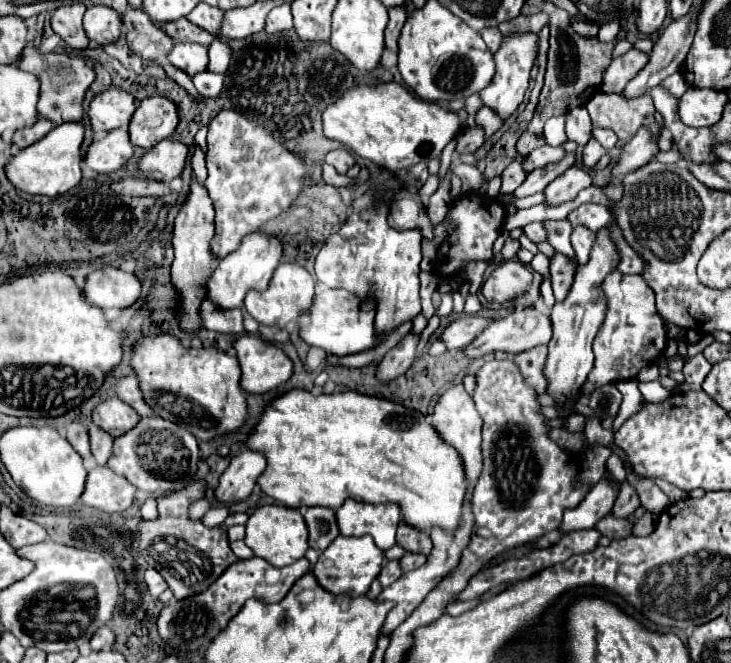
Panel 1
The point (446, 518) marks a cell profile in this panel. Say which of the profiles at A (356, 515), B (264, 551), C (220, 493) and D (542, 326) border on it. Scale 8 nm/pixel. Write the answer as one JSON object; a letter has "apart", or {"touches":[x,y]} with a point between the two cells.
{"A":{"touches":[372,503]},"B":{"touches":[288,506]},"C":{"touches":[264,459]},"D":"apart"}

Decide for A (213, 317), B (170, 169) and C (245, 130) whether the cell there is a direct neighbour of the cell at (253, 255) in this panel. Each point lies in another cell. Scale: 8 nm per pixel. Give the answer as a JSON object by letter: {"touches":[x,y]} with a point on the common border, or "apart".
{"A":{"touches":[218,304]},"B":"apart","C":{"touches":[239,245]}}

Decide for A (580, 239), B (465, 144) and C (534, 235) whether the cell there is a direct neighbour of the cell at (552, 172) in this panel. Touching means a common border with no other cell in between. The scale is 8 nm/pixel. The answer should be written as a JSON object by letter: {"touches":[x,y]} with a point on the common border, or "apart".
{"A":"apart","B":"apart","C":"apart"}

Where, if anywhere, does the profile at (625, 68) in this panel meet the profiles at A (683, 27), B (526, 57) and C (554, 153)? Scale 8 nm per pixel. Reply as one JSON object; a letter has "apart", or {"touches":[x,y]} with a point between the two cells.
{"A":{"touches":[635,75]},"B":"apart","C":"apart"}

